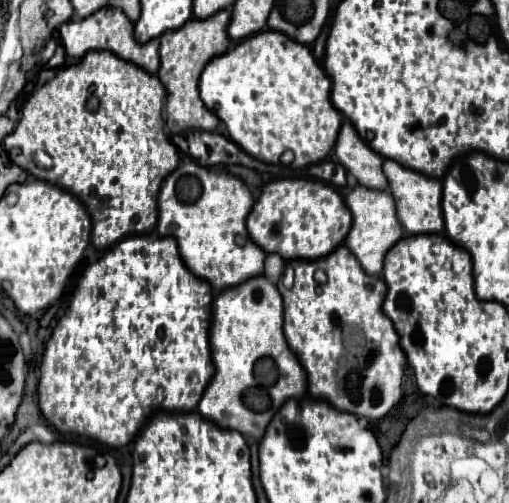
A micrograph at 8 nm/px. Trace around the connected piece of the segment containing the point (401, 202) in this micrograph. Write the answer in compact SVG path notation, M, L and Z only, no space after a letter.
M393 159L383 161L383 173L389 181L389 191L395 199L397 217L403 225L403 229L413 233L437 233L441 231L441 181L421 175L419 171L413 171L409 167L401 167Z

